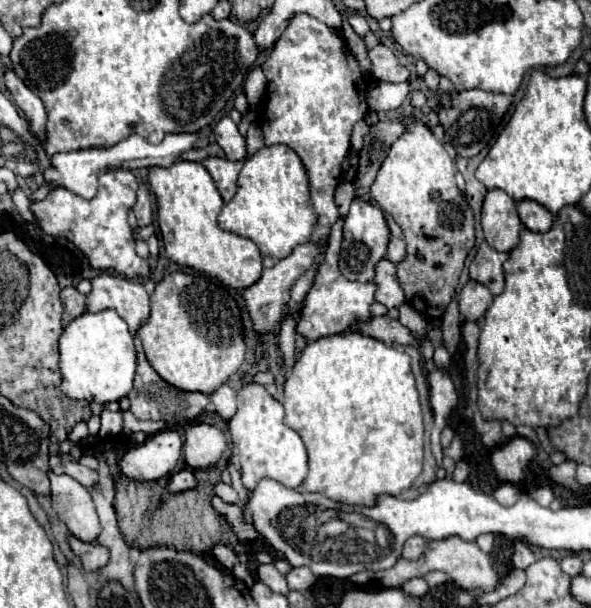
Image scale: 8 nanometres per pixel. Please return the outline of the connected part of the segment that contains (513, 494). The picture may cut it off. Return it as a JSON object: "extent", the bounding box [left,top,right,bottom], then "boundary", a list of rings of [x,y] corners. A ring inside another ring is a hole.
{"extent":[493,484,521,506],"boundary":[[[501,484],[495,492],[493,492],[493,498],[503,504],[503,506],[509,506],[509,504],[515,504],[519,500],[521,492],[515,484]]]}

